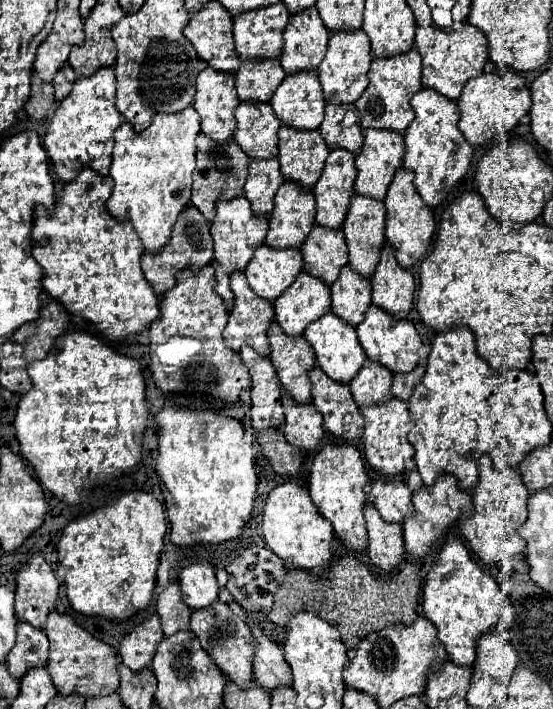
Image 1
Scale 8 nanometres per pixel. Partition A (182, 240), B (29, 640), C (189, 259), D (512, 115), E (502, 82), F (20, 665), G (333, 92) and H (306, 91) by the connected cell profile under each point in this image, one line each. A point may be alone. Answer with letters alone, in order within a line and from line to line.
A C
B F
D E
G
H

